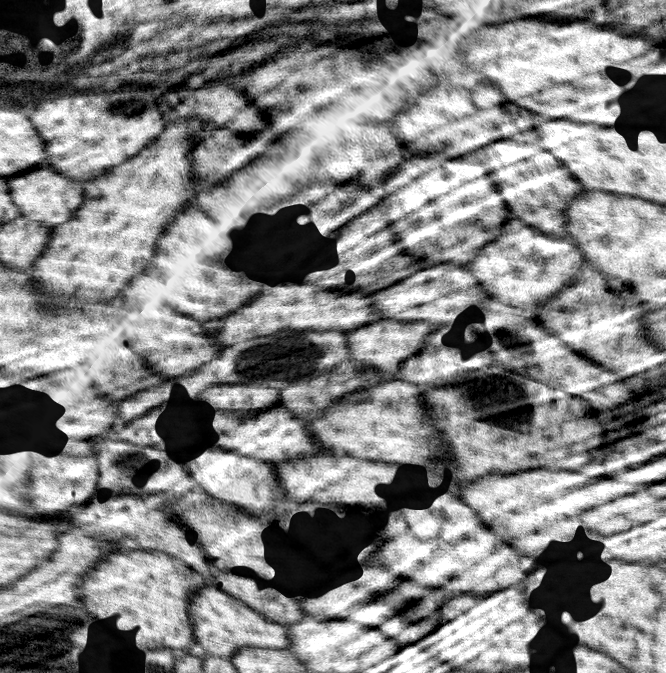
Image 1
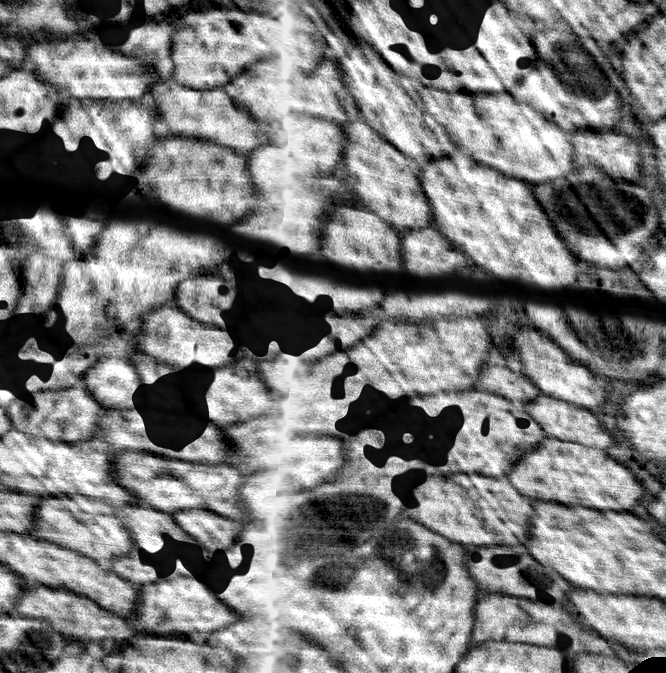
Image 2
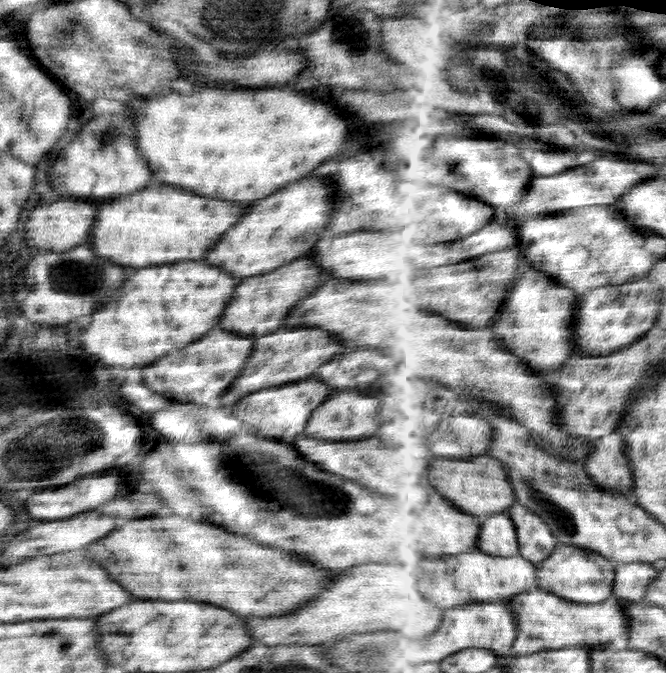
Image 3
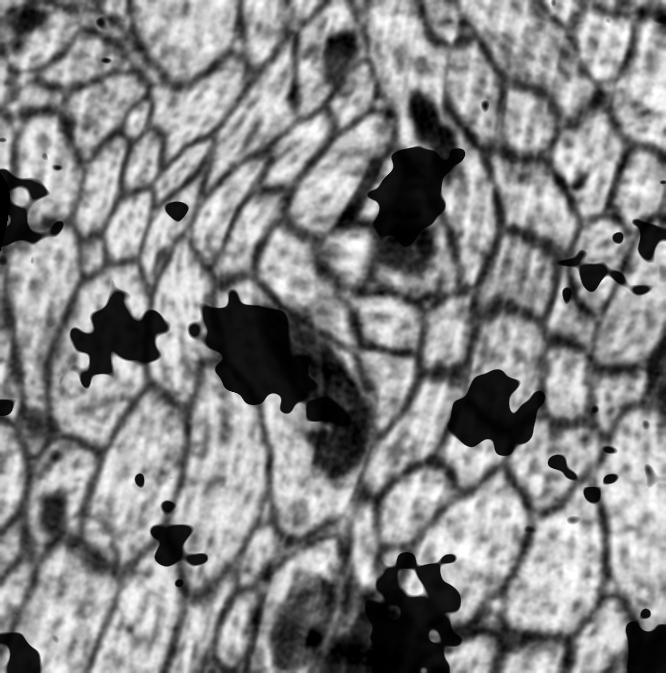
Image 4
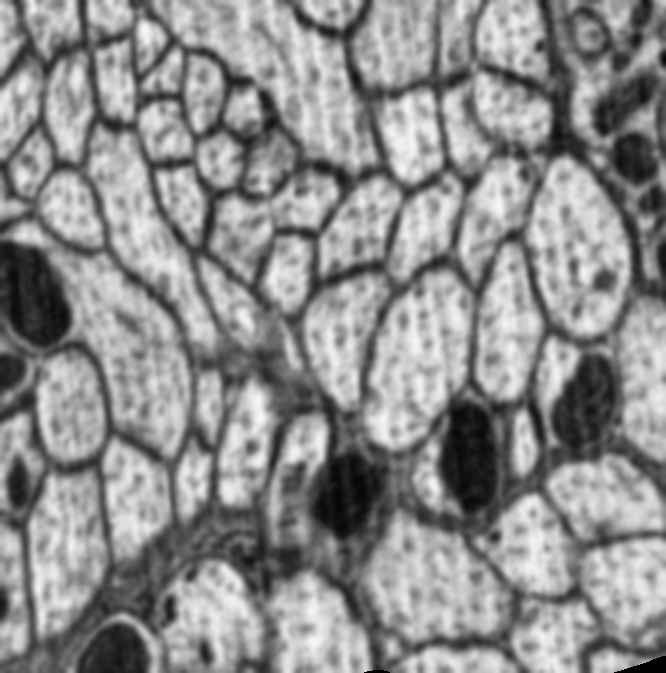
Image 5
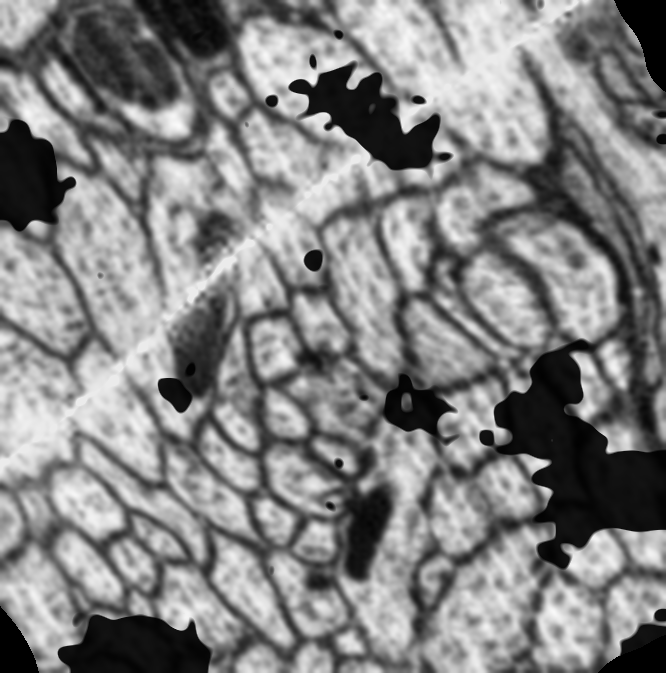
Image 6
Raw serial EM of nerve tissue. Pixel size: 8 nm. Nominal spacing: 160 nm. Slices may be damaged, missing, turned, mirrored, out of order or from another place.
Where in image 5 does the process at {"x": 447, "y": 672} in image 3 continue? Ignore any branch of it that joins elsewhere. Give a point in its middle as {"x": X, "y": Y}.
{"x": 27, "y": 172}

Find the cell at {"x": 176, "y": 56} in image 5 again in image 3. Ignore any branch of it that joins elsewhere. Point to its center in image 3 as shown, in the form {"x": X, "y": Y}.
{"x": 498, "y": 536}

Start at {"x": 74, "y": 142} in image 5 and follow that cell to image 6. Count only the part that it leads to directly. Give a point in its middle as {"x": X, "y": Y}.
{"x": 161, "y": 504}

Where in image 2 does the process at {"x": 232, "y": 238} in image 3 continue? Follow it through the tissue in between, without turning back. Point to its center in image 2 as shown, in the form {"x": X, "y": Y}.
{"x": 392, "y": 103}

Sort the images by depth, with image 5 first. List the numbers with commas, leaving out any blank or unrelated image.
5, 2, 3, 6, 4, 1

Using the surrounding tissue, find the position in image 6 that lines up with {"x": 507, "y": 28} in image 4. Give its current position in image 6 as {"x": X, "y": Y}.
{"x": 496, "y": 547}

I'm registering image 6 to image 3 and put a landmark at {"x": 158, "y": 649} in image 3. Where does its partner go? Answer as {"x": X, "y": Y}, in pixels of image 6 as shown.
{"x": 33, "y": 317}

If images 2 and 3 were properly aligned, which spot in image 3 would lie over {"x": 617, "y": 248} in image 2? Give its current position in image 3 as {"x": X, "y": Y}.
{"x": 75, "y": 311}

